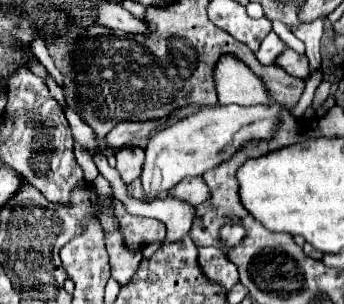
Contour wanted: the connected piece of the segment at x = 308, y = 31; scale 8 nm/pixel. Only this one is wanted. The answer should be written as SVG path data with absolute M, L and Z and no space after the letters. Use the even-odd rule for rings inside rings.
M324 17L316 19L312 23L292 27L292 33L298 33L298 39L304 41L304 45L306 45L306 55L310 59L310 73L324 69L324 61L322 61L322 55L320 55L322 27L324 27Z

